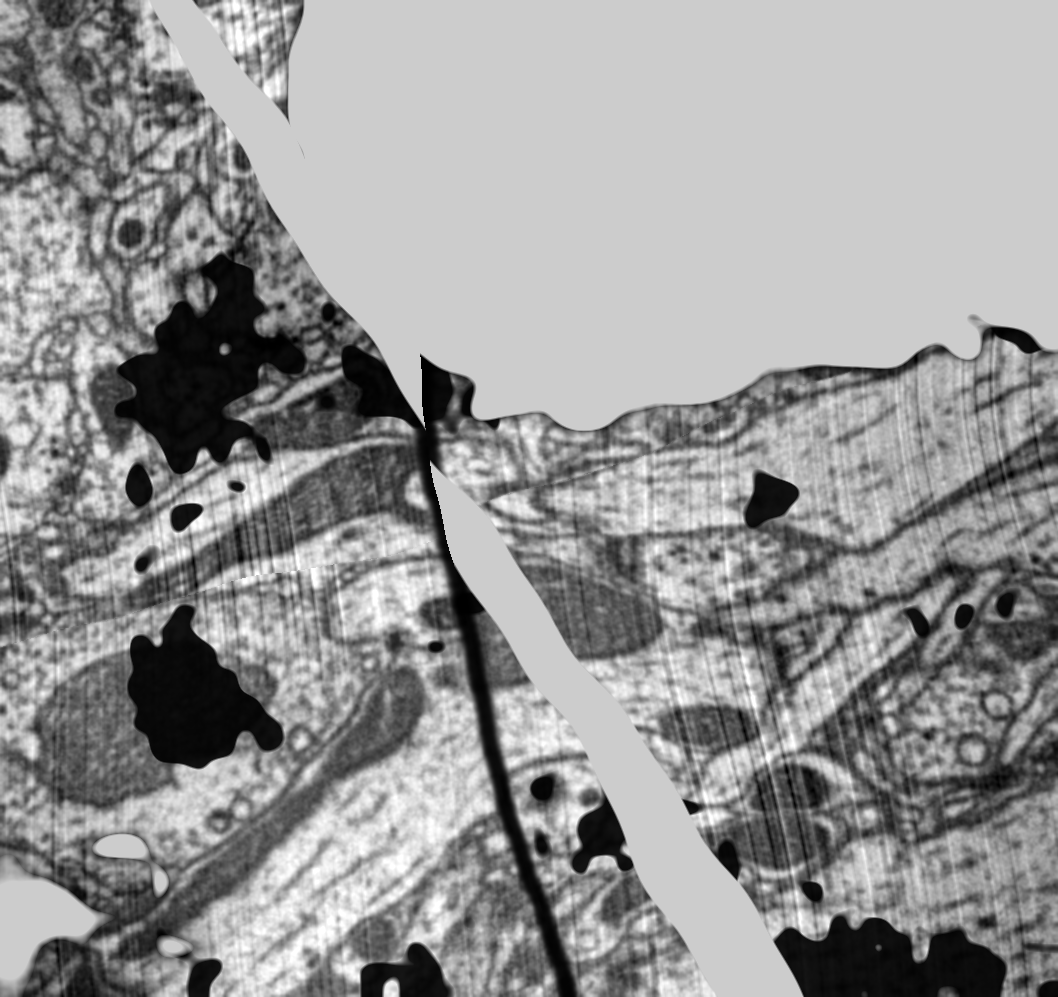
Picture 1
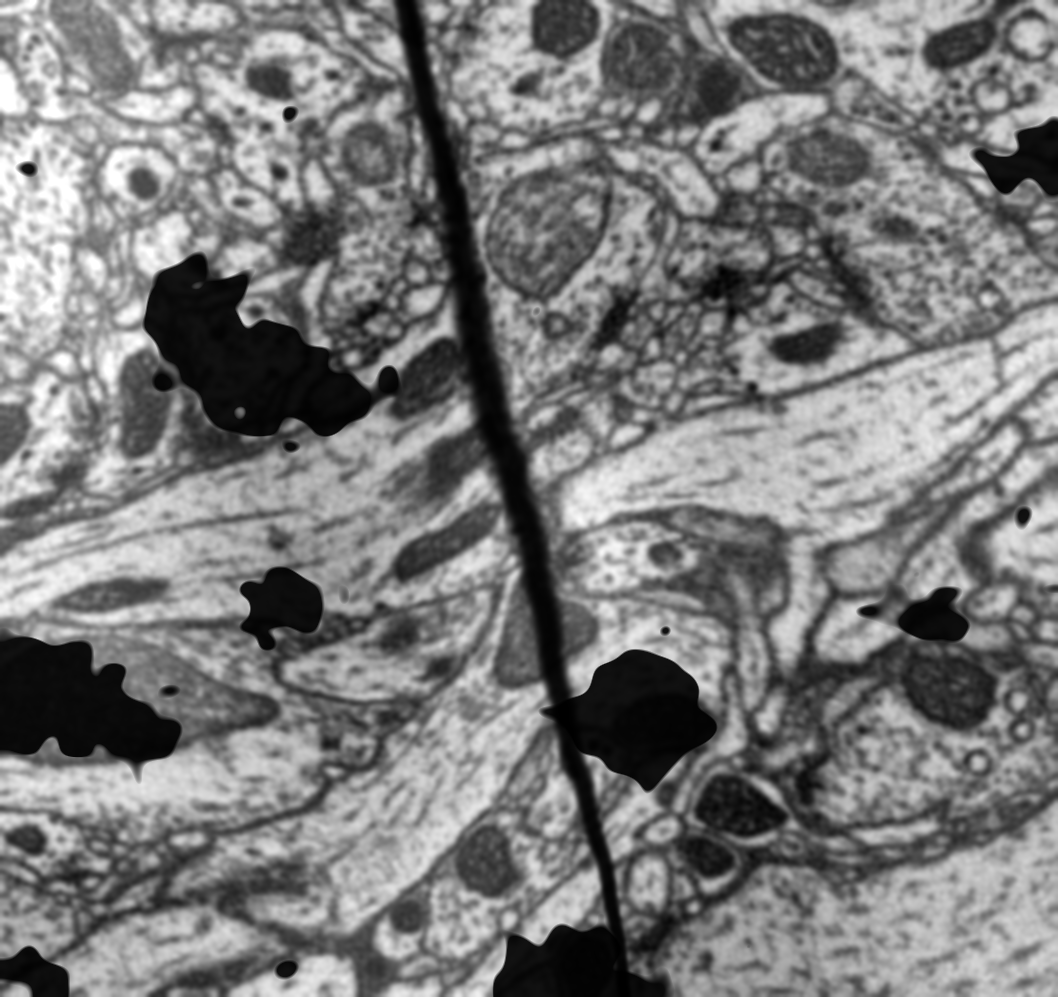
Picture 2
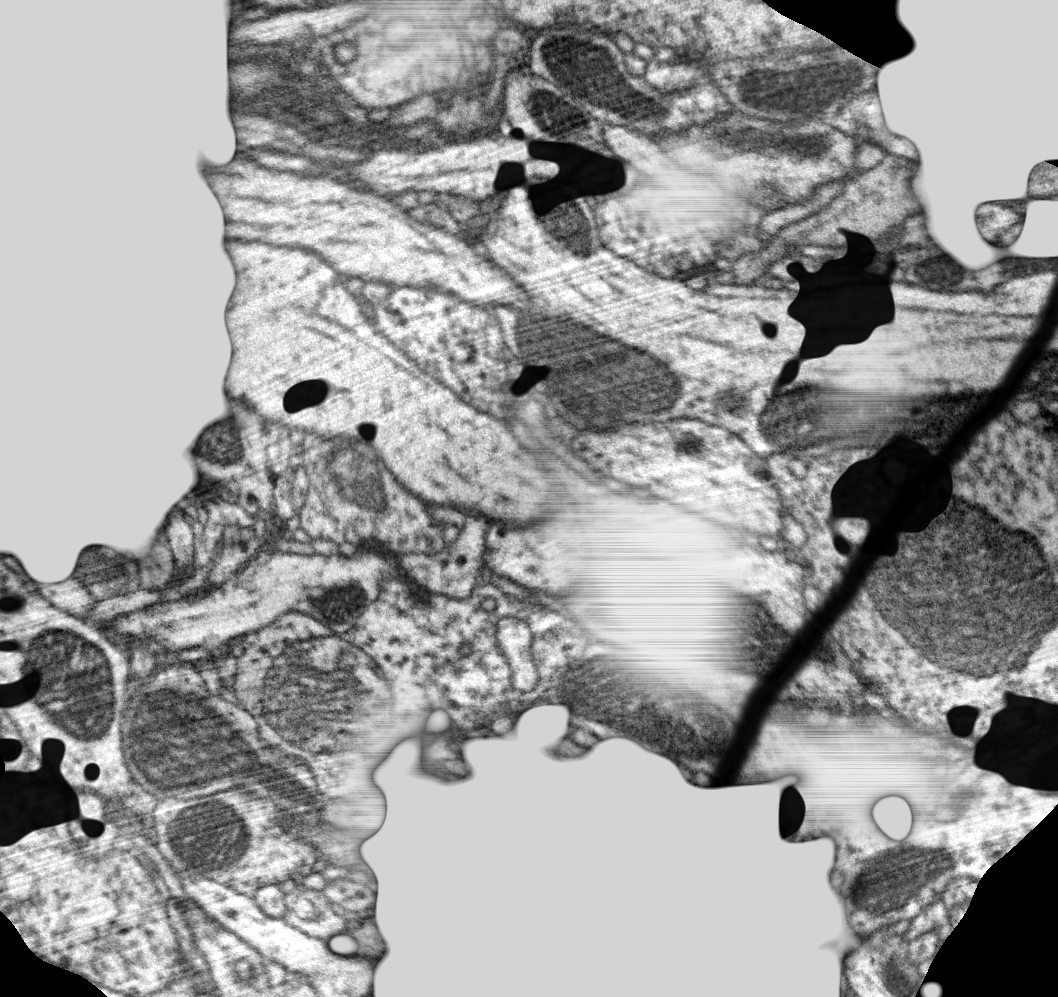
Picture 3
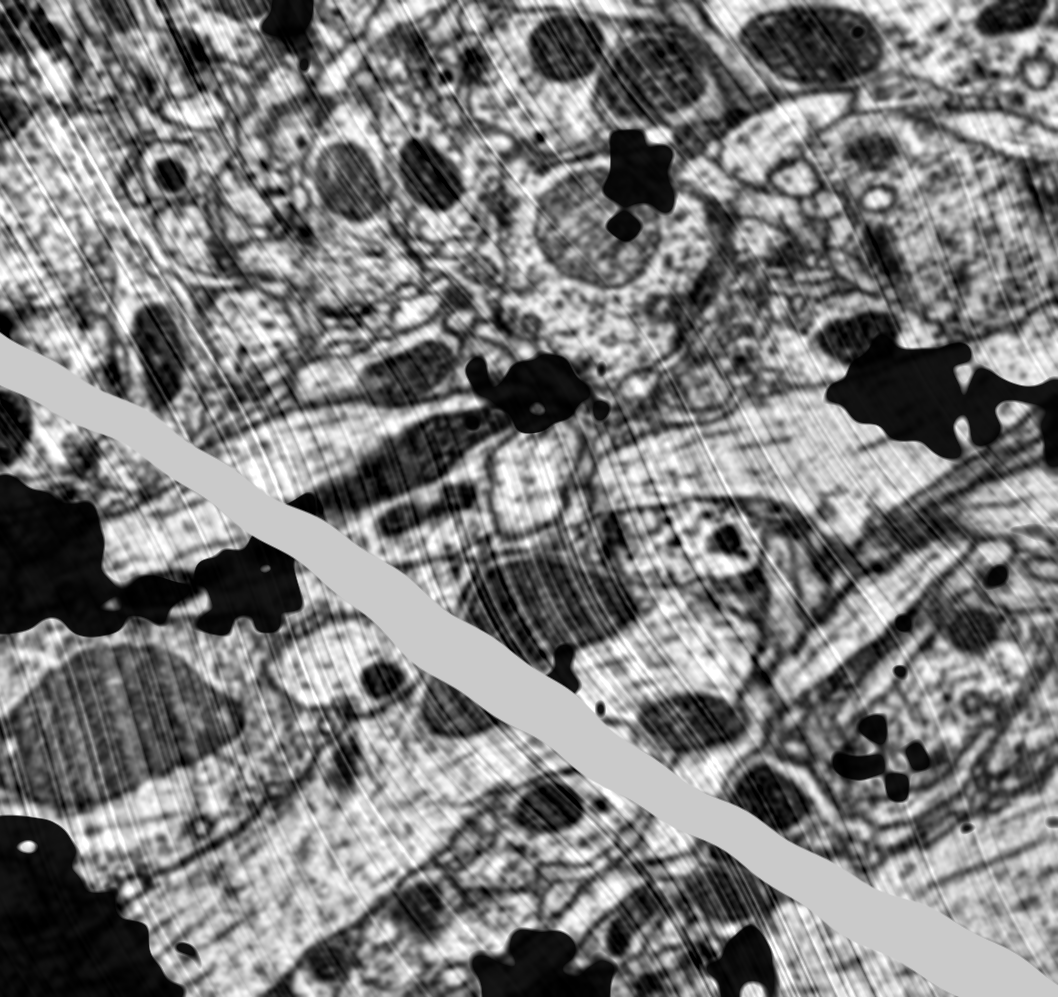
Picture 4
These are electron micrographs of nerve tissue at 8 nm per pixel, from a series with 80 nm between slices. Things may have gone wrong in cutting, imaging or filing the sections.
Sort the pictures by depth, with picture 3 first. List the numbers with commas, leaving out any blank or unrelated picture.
3, 1, 4, 2

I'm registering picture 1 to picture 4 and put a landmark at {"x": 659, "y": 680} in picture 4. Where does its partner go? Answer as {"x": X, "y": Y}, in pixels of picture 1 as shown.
{"x": 694, "y": 694}

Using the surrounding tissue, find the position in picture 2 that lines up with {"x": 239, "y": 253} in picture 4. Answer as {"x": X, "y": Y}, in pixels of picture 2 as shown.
{"x": 235, "y": 263}

